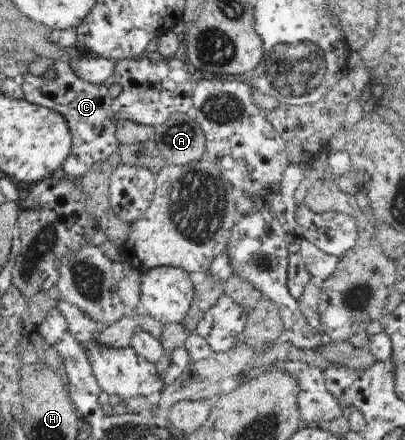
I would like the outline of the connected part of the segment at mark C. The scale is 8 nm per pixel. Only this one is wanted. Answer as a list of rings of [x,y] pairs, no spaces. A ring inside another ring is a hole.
[[[144,55],[140,59],[117,61],[113,74],[100,86],[83,81],[75,75],[66,58],[55,61],[51,69],[55,72],[53,79],[27,72],[23,75],[21,86],[27,102],[56,110],[68,122],[73,146],[62,168],[65,176],[73,180],[79,180],[93,164],[107,160],[117,151],[120,143],[115,135],[114,122],[118,119],[131,120],[145,126],[157,126],[167,122],[171,115],[186,113],[194,106],[192,72],[187,69],[185,62],[178,59],[153,60]],[[113,84],[121,86],[121,92],[115,98],[109,92]]]

